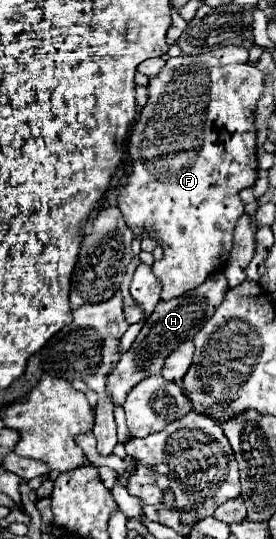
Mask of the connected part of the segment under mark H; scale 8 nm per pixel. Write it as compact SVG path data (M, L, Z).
M220 273L220 277L218 275L208 277L208 281L204 281L204 285L192 289L190 293L184 293L184 295L172 299L172 301L160 301L156 305L152 315L146 317L146 321L142 325L142 331L134 339L132 347L122 355L116 369L108 377L108 391L110 391L112 401L116 405L122 405L126 401L128 391L134 385L138 385L142 379L146 379L150 375L158 375L162 371L166 357L180 343L192 339L196 335L196 331L204 325L204 321L208 321L208 317L212 317L216 307L222 303L222 297L224 297L226 289L228 289L226 277Z

